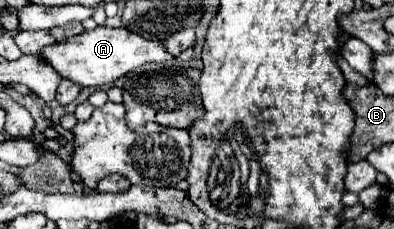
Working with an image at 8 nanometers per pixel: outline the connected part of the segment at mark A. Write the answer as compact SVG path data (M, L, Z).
M95 27L91 31L83 31L75 37L69 37L65 41L53 43L45 49L41 49L39 55L43 61L47 61L63 79L69 79L77 83L79 87L103 87L107 83L113 83L115 79L123 77L125 73L133 71L135 67L143 63L161 63L165 59L171 59L171 55L163 49L159 41L143 39L127 29L111 29L111 27Z

